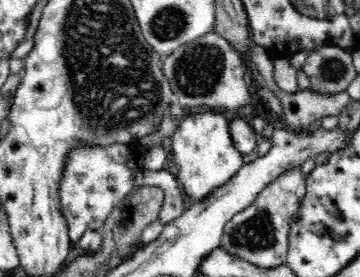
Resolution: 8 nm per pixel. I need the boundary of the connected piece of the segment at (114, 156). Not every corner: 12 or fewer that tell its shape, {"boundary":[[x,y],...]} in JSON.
{"boundary":[[129,146],[75,148],[61,206],[73,244],[135,190]]}

